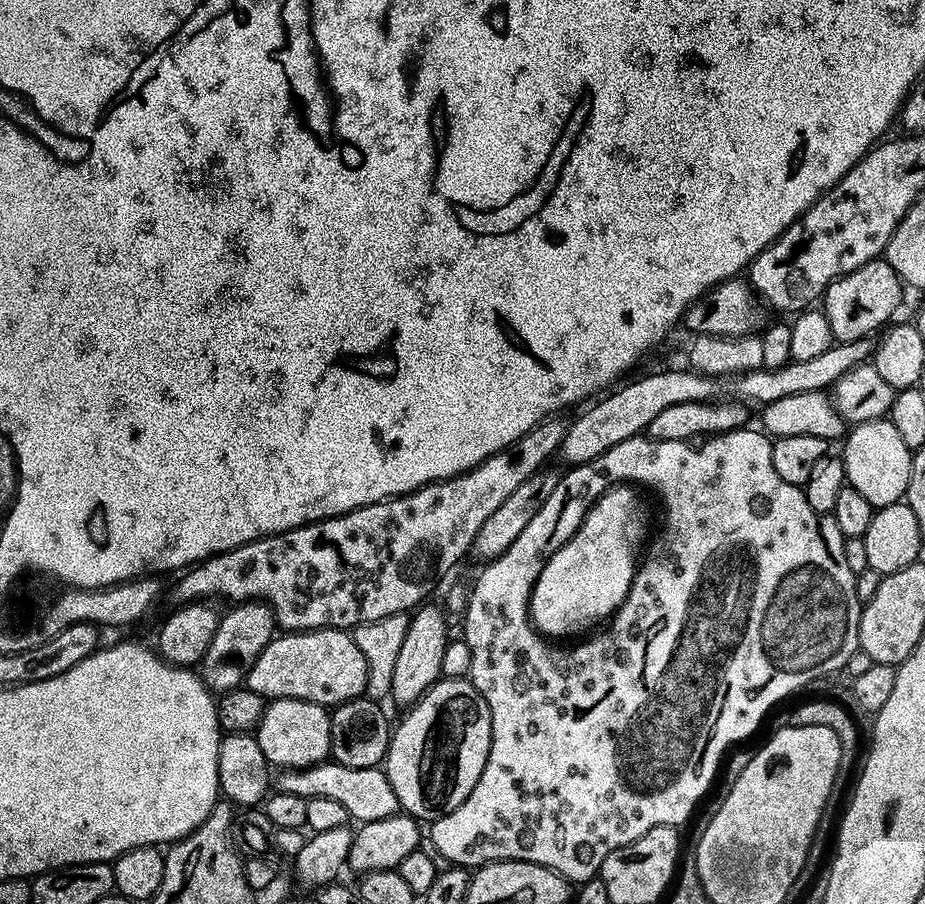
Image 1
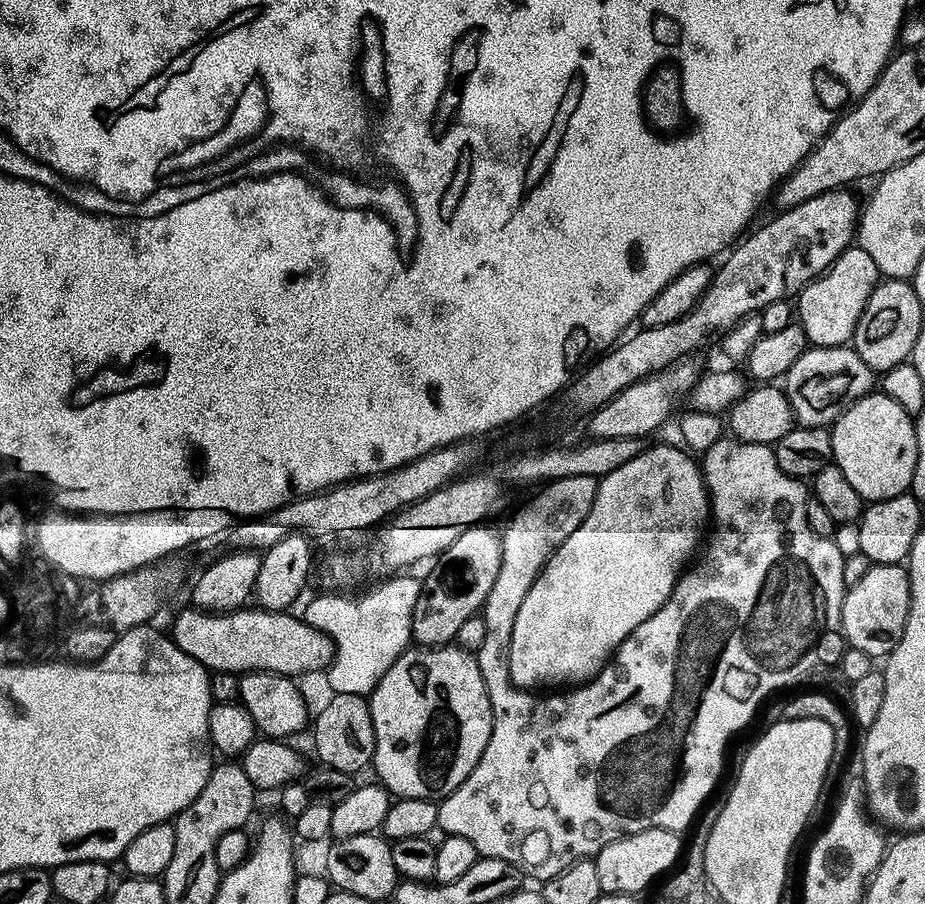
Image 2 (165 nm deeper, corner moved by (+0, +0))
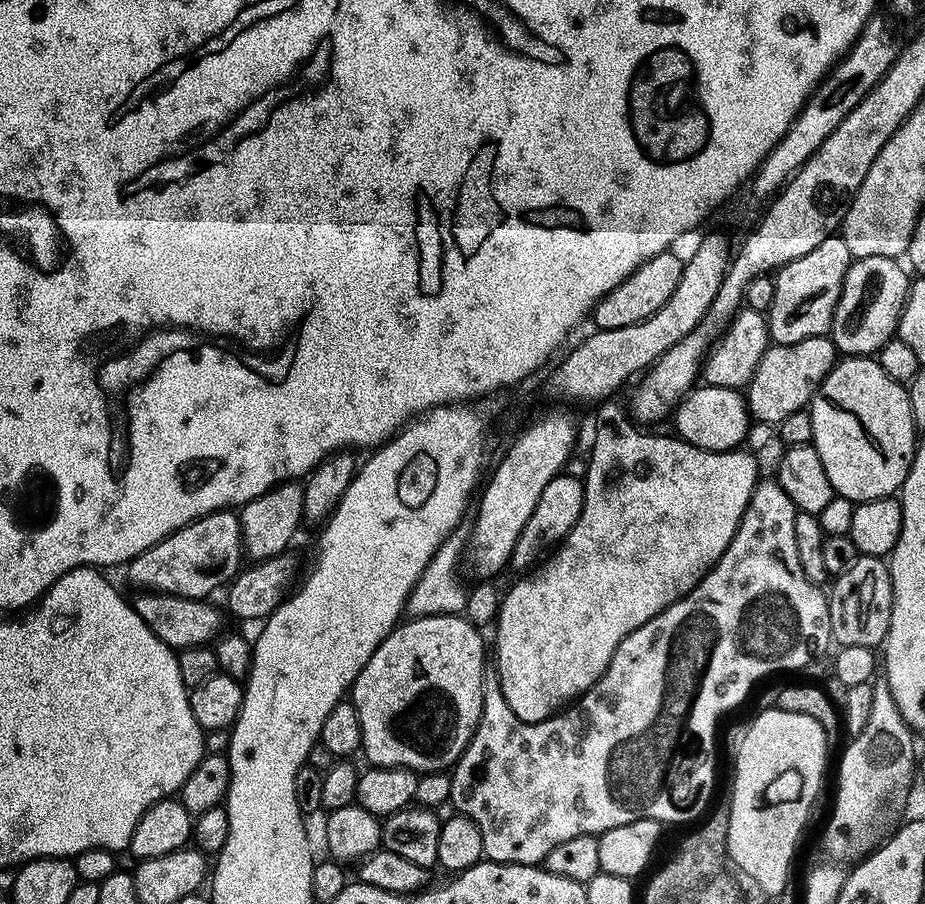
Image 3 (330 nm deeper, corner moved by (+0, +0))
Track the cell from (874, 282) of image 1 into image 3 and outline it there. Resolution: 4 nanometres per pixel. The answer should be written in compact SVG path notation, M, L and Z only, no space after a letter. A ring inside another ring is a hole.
M833 234L826 238L826 242L814 246L810 254L794 258L794 262L785 264L775 273L774 302L766 313L772 344L793 344L831 333L832 315L844 289L846 270L853 259L843 235Z

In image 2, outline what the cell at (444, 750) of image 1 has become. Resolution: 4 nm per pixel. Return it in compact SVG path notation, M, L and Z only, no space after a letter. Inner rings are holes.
M409 646L396 659L394 666L390 666L390 670L384 675L382 682L378 682L378 686L372 691L368 700L368 705L374 722L374 738L376 739L376 749L372 755L372 764L374 769L376 768L377 776L375 779L387 788L393 797L401 800L430 800L433 802L443 800L445 796L458 790L458 786L462 786L462 782L466 782L466 778L474 770L474 766L478 766L478 758L482 758L482 754L486 750L486 742L490 742L492 707L490 698L486 694L486 686L482 682L480 667L475 655L459 646Z

